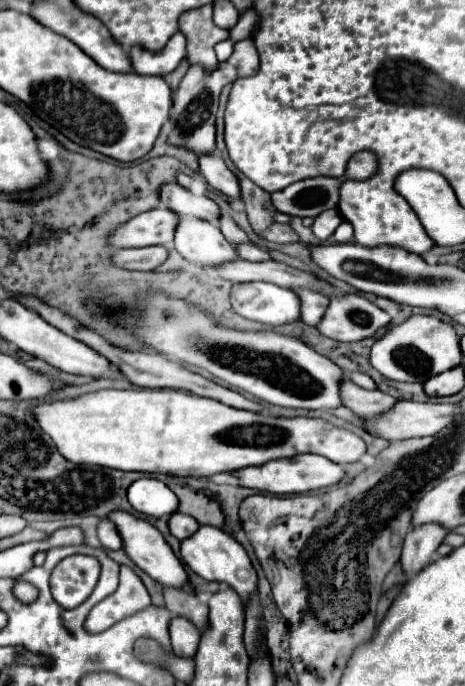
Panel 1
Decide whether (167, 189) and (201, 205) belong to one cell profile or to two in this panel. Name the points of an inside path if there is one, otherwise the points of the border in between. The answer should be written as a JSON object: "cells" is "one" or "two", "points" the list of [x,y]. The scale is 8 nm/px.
{"cells":"one","points":[[183,200]]}

